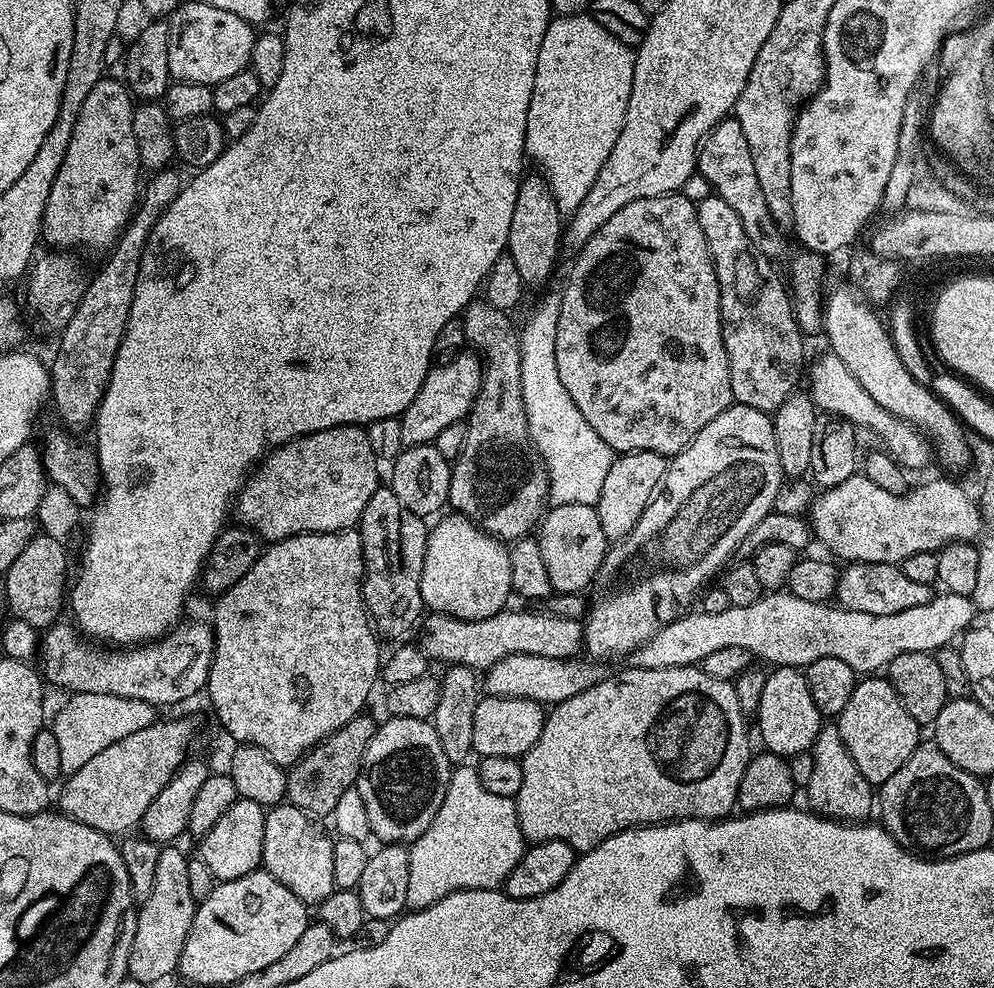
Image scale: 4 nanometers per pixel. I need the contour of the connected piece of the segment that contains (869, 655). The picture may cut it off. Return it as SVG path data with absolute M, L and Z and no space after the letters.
M787 590L769 591L754 606L732 606L719 614L695 611L665 624L652 639L635 648L630 654L631 667L686 668L699 665L717 650L742 646L753 657L769 660L772 666L803 669L818 658L842 658L857 674L876 674L887 669L898 654L935 653L936 648L946 647L956 635L957 639L973 627L972 619L978 616L971 596L945 591L933 595L926 606L898 610L898 614L862 614L828 602L815 604Z

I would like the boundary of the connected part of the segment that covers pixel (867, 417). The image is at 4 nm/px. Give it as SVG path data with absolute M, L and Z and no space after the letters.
M825 354L811 364L812 361L806 368L806 380L808 376L806 391L821 413L828 412L824 414L832 418L848 420L851 424L855 424L857 429L869 428L870 431L877 432L881 442L884 443L881 445L906 470L922 468L930 458L932 459L930 444L924 433L912 427L911 424L907 424L905 420L900 420L894 414L890 414L890 410L882 410L882 406L878 406L878 402L874 402L874 398L870 398L866 390L862 390L862 382L858 382L858 378L854 378L854 374L846 370L842 358Z

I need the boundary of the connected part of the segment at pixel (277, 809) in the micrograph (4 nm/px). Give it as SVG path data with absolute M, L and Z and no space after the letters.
M281 802L267 809L264 817L266 834L262 838L262 868L269 872L290 894L309 906L320 905L330 893L337 891L334 882L333 837L324 833L323 823L292 804Z

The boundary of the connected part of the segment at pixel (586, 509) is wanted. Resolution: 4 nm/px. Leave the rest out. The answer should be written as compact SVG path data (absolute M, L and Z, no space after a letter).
M590 505L549 507L538 525L538 539L542 550L542 562L546 562L546 574L550 576L550 582L557 593L583 593L585 591L583 588L586 587L585 589L587 589L595 581L598 570L604 561L604 556L610 547L610 541L606 538L606 534L602 534L602 522L598 522L595 507Z

